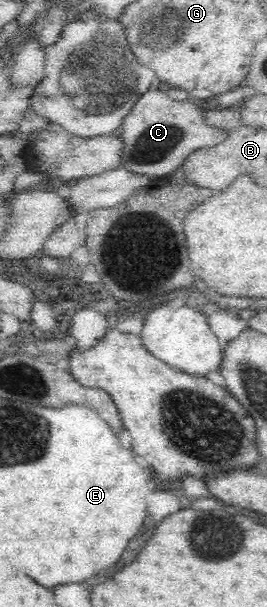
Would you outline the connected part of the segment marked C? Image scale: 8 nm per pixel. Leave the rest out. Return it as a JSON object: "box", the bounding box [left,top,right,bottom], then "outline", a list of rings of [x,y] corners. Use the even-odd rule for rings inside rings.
{"box":[120,85,228,178],"outline":[[[156,85],[140,95],[125,117],[122,127],[120,166],[127,171],[153,178],[172,174],[194,151],[214,146],[228,137],[224,129],[207,124],[201,108],[192,99],[175,100]]]}

